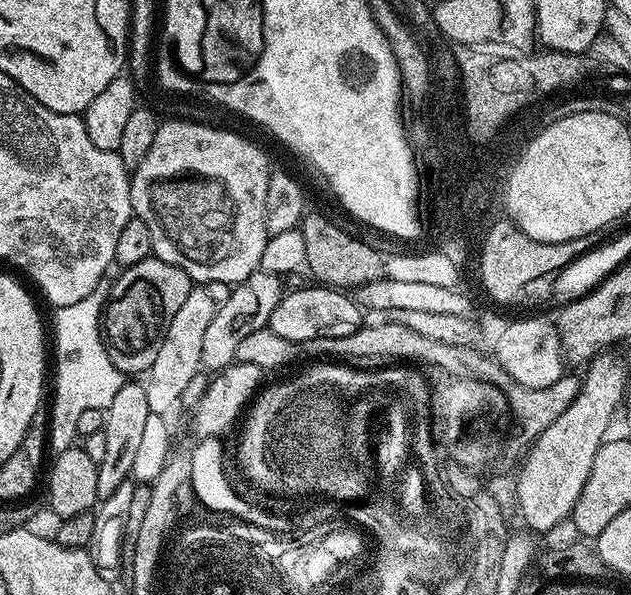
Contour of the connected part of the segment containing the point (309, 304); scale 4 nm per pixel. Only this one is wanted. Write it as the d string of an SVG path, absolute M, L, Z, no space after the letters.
M310 283L307 289L294 289L287 292L276 303L270 316L268 328L280 339L295 343L305 343L312 339L336 338L340 335L352 335L352 331L362 328L364 310L349 292L335 287L323 287Z

